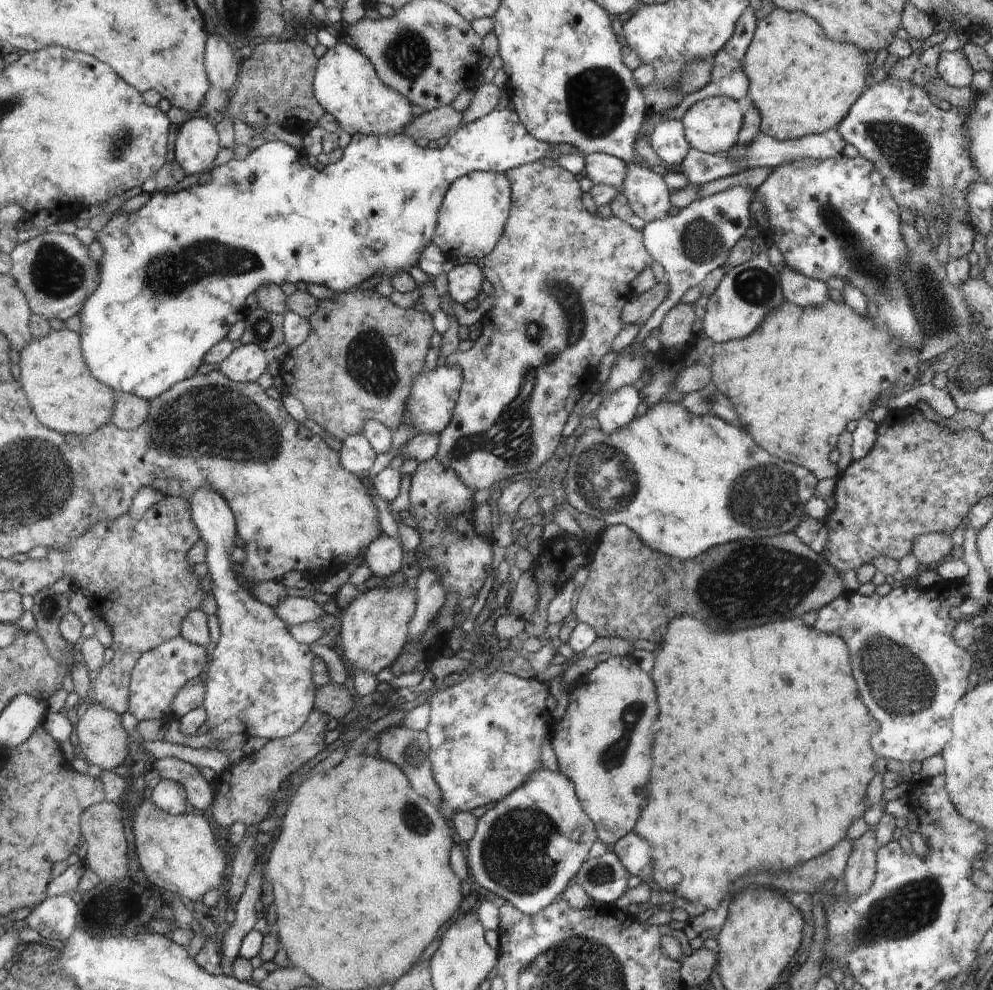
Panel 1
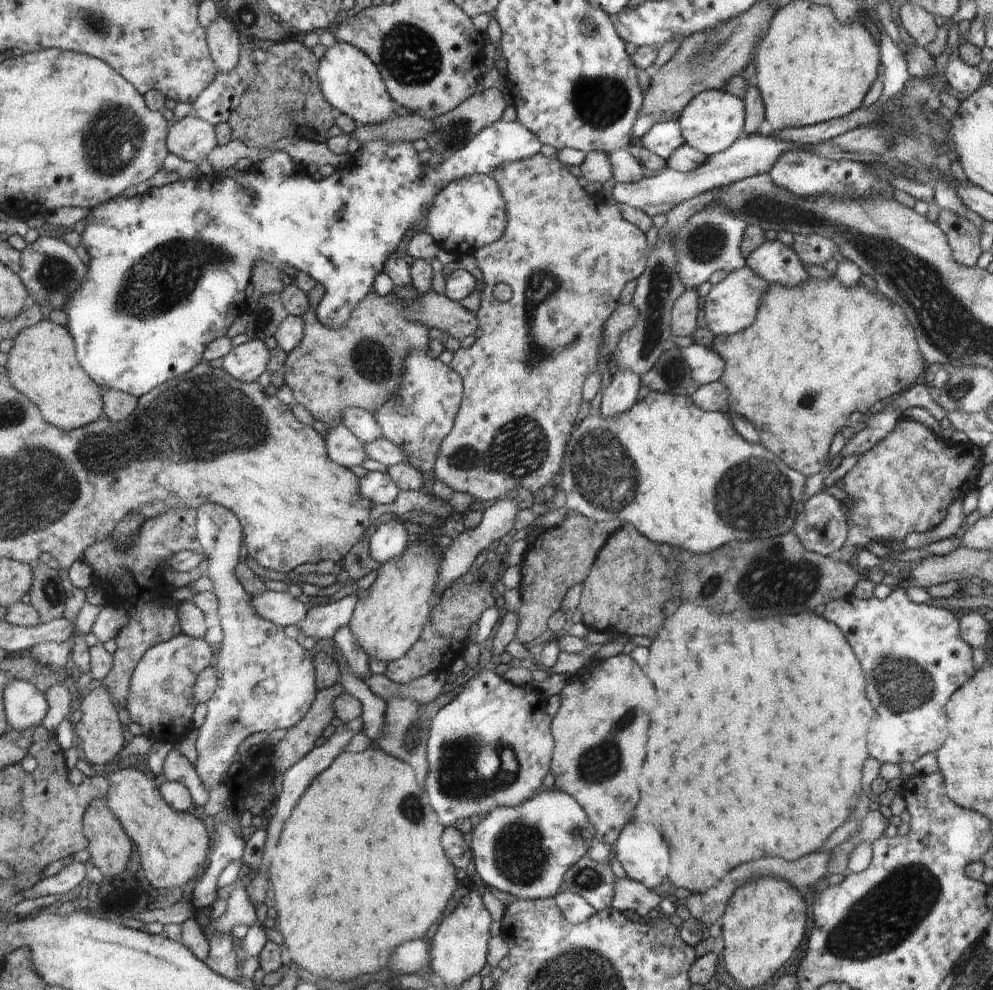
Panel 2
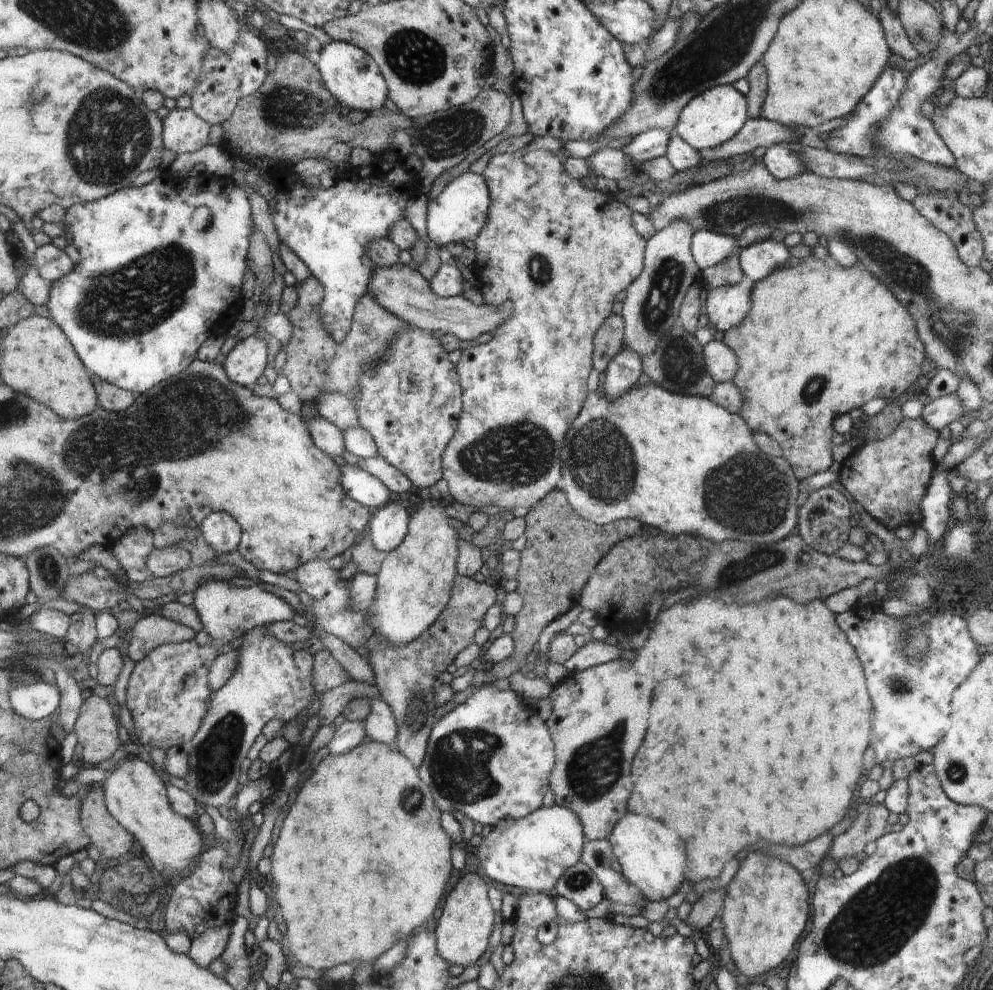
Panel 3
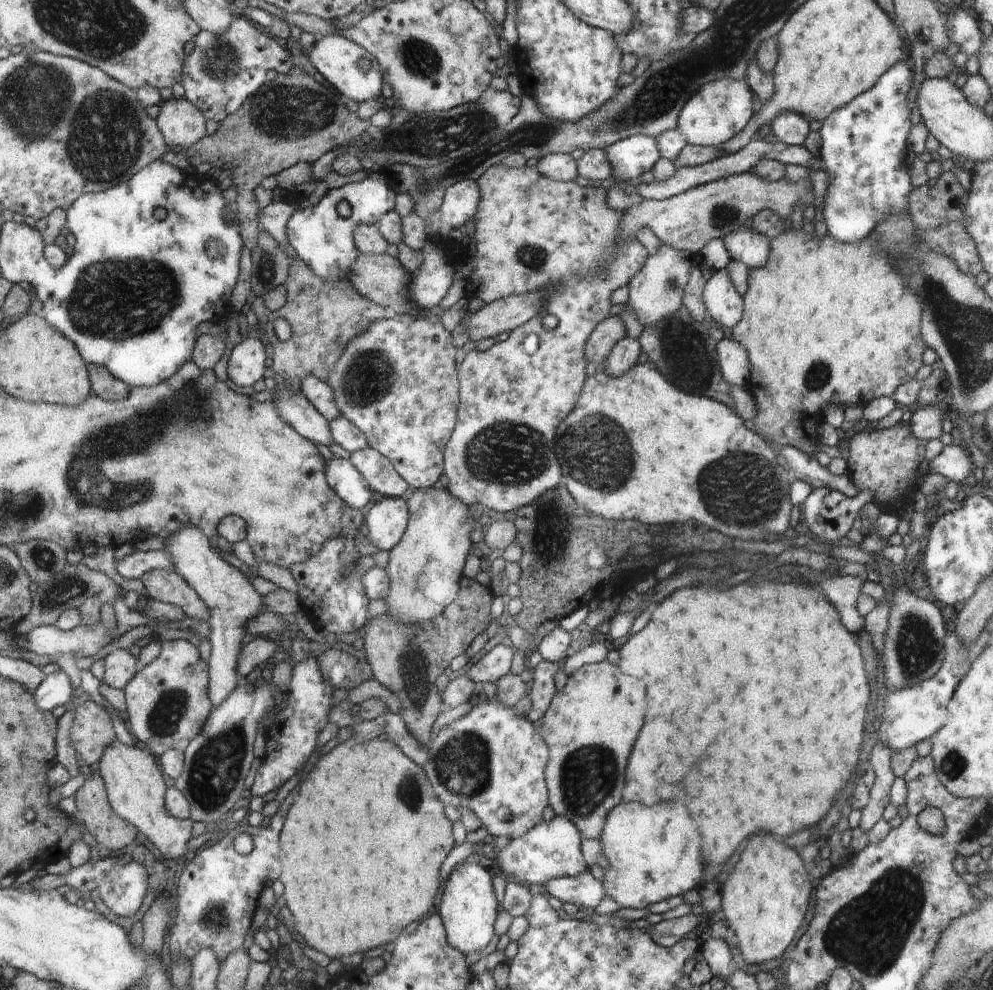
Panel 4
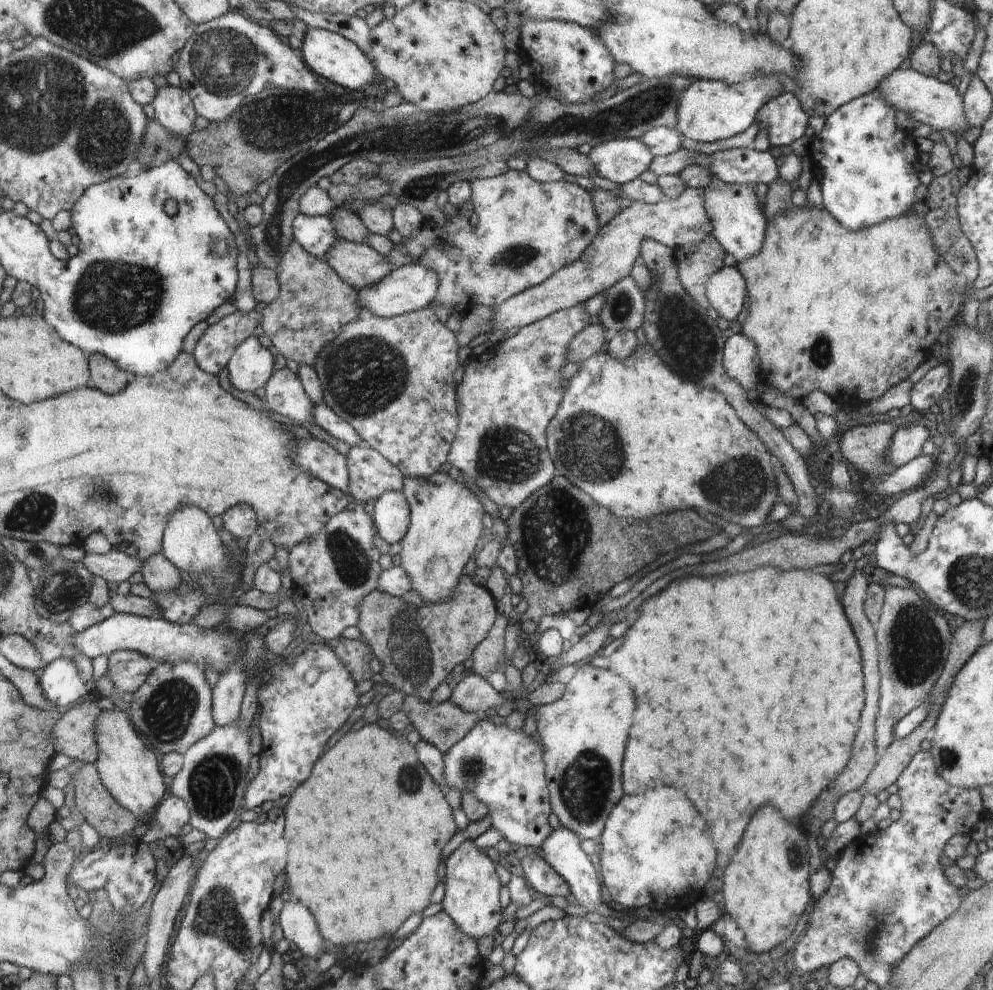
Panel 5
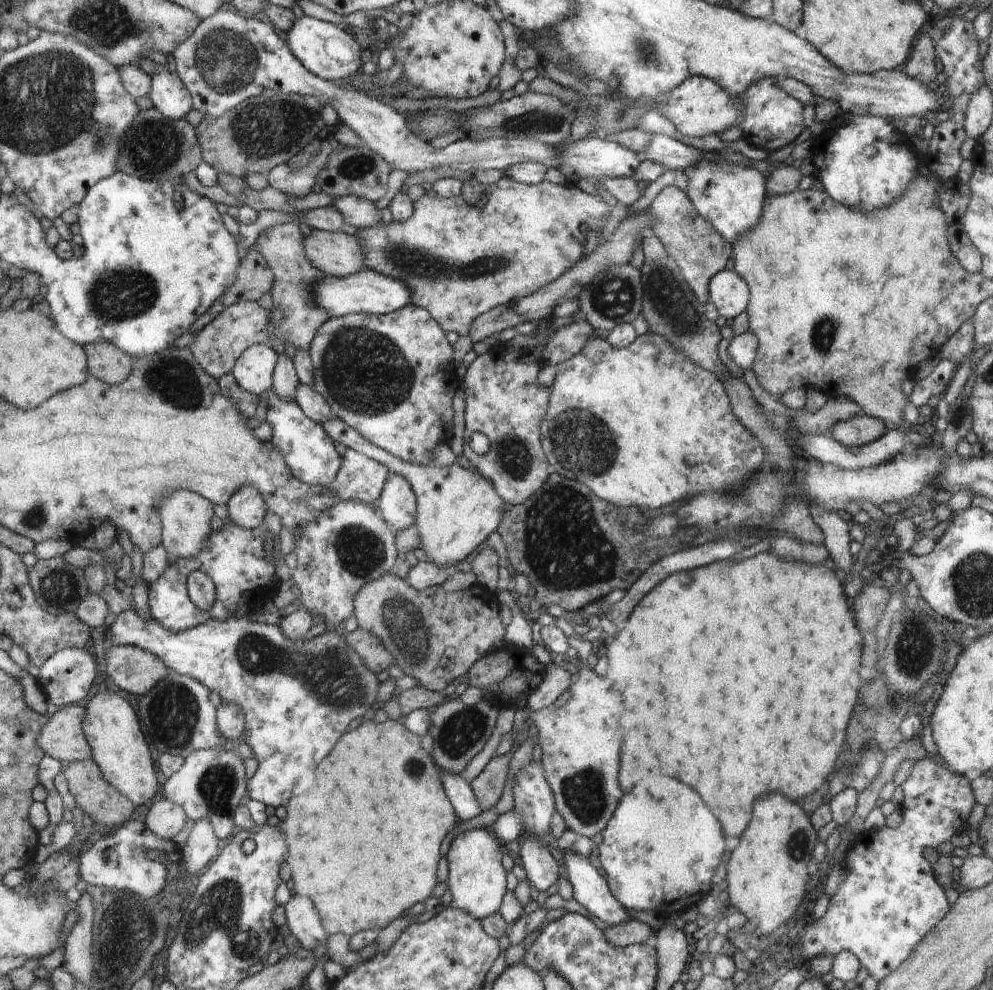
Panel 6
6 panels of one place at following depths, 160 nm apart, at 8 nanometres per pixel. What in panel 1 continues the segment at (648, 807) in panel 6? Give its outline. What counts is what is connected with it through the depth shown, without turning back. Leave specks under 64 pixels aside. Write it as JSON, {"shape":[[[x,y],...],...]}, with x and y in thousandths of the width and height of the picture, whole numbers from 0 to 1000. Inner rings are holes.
{"shape":[[[630,842],[616,855],[616,860],[635,885],[642,885],[647,891],[657,887],[657,859],[642,842]]]}

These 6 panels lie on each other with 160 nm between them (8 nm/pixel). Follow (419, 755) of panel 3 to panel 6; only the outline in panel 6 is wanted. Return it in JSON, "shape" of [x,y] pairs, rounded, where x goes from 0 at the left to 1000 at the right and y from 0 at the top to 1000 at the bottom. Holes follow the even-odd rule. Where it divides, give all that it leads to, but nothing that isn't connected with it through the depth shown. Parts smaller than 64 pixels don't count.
{"shape":[[[393,577],[377,587],[370,588],[359,598],[356,619],[361,632],[382,642],[397,670],[405,675],[409,683],[417,683],[423,689],[422,693],[431,697],[447,699],[467,685],[473,674],[482,665],[488,664],[494,654],[504,653],[508,648],[510,631],[502,619],[499,600],[491,598],[491,604],[495,604],[493,611],[474,599],[481,594],[483,592],[475,591],[475,594],[454,598],[439,592],[419,596],[409,585],[404,585]]]}

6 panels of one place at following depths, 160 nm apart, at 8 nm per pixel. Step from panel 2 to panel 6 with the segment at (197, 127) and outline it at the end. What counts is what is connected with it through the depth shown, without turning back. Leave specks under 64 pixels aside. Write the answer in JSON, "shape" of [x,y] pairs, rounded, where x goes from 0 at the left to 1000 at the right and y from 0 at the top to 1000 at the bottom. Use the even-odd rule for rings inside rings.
{"shape":[[[168,65],[159,67],[160,72],[152,77],[152,90],[149,95],[155,109],[174,120],[186,119],[195,108],[192,92],[177,72],[170,72]]]}

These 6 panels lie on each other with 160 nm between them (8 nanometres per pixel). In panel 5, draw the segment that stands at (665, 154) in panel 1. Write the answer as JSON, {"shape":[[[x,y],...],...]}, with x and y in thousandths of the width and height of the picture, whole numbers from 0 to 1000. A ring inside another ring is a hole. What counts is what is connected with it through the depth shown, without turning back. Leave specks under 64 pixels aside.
{"shape":[[[618,140],[608,142],[594,151],[591,156],[595,160],[600,176],[612,180],[614,184],[622,187],[638,183],[647,174],[653,172],[659,162],[658,156],[642,140]]]}

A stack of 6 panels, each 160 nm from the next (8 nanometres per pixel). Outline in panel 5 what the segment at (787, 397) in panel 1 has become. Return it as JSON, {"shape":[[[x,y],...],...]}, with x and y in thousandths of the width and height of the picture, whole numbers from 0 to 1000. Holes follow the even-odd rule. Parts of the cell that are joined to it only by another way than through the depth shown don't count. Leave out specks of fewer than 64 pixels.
{"shape":[[[813,205],[810,209],[800,209],[794,213],[780,216],[772,223],[771,235],[766,252],[757,260],[748,263],[742,268],[752,286],[753,317],[747,326],[747,337],[759,344],[765,363],[763,388],[775,390],[782,398],[798,400],[806,404],[819,394],[831,396],[845,409],[864,410],[871,409],[880,403],[887,405],[890,397],[910,383],[914,383],[931,365],[937,361],[939,348],[944,344],[950,334],[955,335],[958,327],[966,322],[975,294],[967,295],[961,283],[962,275],[953,267],[947,257],[943,255],[938,232],[931,224],[931,219],[920,213],[912,213],[906,218],[889,222],[888,224],[857,233],[848,228],[837,217],[832,209],[819,209]]]}

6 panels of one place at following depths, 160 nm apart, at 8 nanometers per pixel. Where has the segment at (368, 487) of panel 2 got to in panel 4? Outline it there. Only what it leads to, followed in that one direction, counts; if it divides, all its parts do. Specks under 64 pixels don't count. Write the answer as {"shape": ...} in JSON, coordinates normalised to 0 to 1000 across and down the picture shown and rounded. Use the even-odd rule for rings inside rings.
{"shape":[[[337,462],[329,466],[329,488],[355,514],[370,514],[379,504],[364,479],[350,464]]]}

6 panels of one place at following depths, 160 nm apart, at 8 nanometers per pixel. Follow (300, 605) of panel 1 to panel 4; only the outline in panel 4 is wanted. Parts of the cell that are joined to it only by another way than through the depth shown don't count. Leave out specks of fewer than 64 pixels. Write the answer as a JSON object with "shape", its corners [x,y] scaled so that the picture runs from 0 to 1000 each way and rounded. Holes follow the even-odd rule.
{"shape":[[[201,532],[181,533],[166,546],[165,557],[178,579],[199,599],[210,614],[212,639],[211,704],[216,714],[222,713],[240,694],[241,666],[246,644],[246,630],[266,618],[265,602],[254,592],[247,580],[235,568],[228,568],[216,554]]]}

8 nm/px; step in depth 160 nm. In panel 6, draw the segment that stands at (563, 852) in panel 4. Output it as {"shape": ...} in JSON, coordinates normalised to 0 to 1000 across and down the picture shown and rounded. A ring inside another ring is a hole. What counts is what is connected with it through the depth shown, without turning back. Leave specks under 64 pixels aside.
{"shape":[[[569,861],[570,886],[577,897],[579,907],[594,923],[604,927],[611,934],[622,934],[636,929],[634,922],[616,903],[611,888],[604,884],[592,868],[575,861]]]}

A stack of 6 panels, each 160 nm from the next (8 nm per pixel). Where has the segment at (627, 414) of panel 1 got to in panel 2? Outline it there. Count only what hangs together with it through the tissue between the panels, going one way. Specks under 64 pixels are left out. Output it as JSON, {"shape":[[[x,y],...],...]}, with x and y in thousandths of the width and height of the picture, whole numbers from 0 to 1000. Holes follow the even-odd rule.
{"shape":[[[619,373],[607,397],[604,418],[614,422],[633,415],[642,405],[642,394],[646,388],[646,381],[640,377]]]}

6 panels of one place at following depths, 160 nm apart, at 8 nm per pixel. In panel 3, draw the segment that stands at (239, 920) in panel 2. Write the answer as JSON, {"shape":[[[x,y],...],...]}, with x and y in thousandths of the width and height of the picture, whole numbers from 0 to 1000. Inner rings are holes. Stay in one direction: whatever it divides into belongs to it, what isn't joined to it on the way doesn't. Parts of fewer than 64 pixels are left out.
{"shape":[[[234,933],[209,938],[203,944],[192,949],[192,957],[188,965],[196,970],[202,977],[209,979],[209,976],[216,972],[227,961]]]}

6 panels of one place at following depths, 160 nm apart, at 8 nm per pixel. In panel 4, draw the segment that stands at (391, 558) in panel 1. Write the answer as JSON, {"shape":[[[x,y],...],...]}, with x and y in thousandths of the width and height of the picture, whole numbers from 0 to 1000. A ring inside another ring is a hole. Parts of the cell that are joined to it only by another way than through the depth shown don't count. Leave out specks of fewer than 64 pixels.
{"shape":[[[379,502],[368,518],[373,547],[383,557],[397,554],[412,526],[410,507],[404,502]]]}

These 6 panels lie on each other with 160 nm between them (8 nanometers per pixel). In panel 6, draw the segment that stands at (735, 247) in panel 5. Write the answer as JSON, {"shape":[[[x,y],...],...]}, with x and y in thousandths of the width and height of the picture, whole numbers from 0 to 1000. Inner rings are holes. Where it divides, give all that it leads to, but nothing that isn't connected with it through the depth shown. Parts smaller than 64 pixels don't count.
{"shape":[[[707,161],[688,173],[693,181],[691,195],[700,207],[700,211],[710,221],[713,221],[713,224],[716,224],[716,227],[733,244],[736,244],[740,248],[741,242],[748,237],[748,234],[752,230],[755,230],[763,224],[765,215],[768,214],[769,199],[773,197],[771,180],[762,171],[750,167],[726,167],[715,161]]]}

